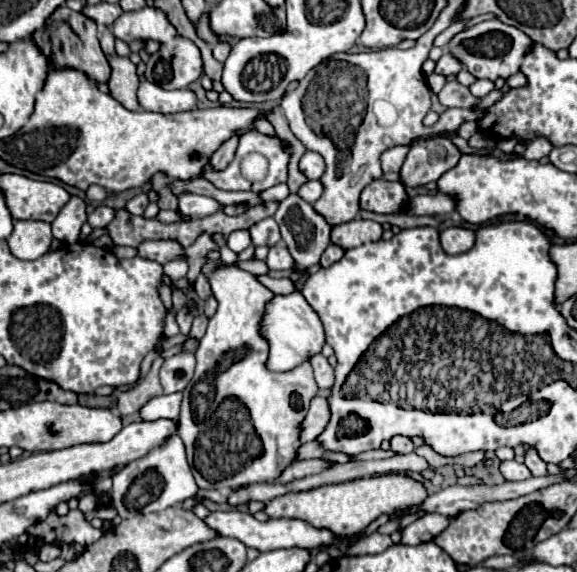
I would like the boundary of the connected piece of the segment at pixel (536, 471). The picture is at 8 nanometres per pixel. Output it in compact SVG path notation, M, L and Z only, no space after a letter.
M529 447L529 449L527 449L527 453L525 453L525 465L531 469L533 475L541 475L541 477L543 477L543 475L549 475L545 461L537 455L535 447Z

